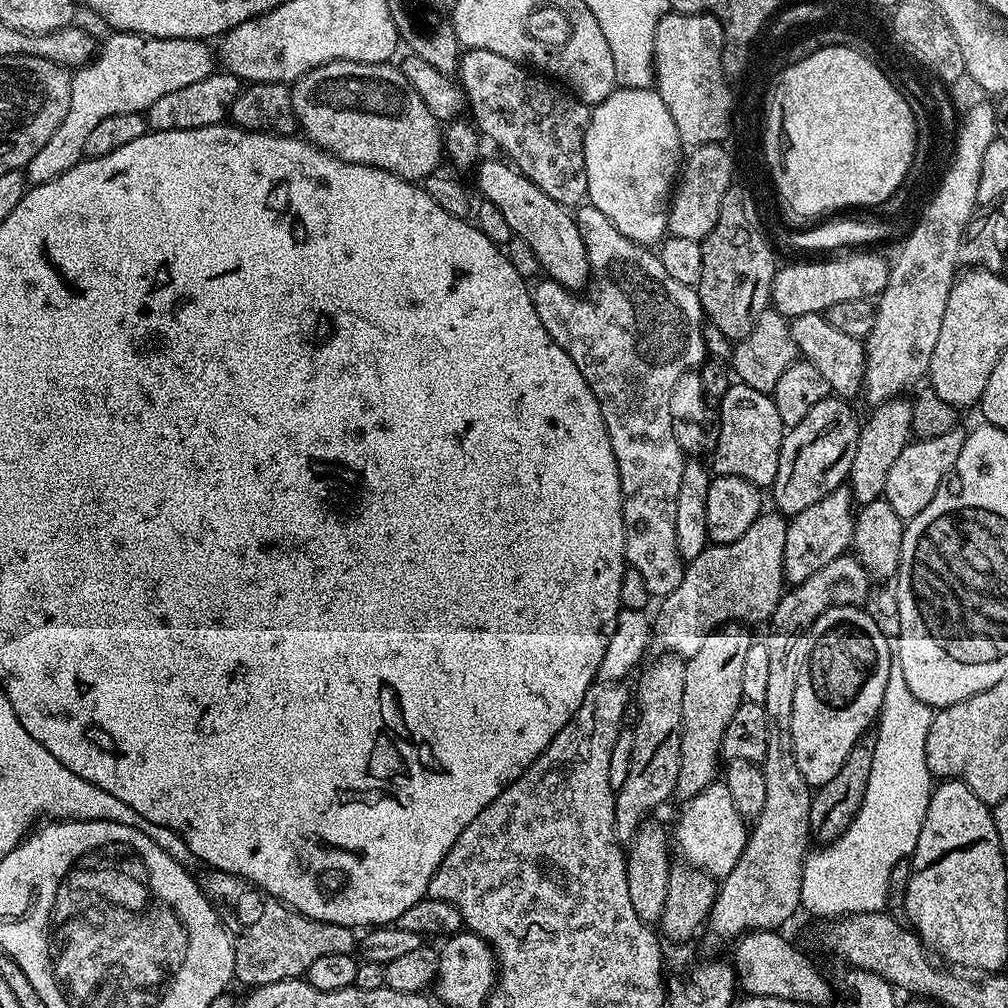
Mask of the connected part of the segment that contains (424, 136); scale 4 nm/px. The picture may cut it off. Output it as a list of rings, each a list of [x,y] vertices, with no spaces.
[[[335,60],[311,68],[291,85],[294,114],[308,143],[331,156],[423,182],[442,162],[442,124],[394,65]]]

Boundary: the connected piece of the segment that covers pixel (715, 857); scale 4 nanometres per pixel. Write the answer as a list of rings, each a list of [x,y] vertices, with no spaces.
[[[713,782],[710,786],[706,786],[696,796],[687,797],[683,801],[684,809],[680,812],[680,817],[676,820],[676,844],[674,840],[674,848],[681,852],[683,863],[691,864],[693,868],[699,868],[700,871],[708,873],[713,878],[723,878],[730,874],[730,870],[734,870],[734,866],[738,866],[738,858],[742,858],[742,850],[748,845],[748,838],[750,835],[749,825],[746,823],[746,818],[738,810],[738,806],[734,806],[734,798],[730,798],[730,790],[723,782]]]

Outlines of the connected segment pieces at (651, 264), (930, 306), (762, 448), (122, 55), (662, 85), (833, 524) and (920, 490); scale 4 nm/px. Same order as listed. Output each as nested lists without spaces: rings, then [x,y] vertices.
[[[585,202],[575,209],[574,215],[578,234],[582,234],[582,242],[586,246],[586,258],[590,273],[590,283],[586,288],[588,297],[580,296],[584,294],[571,288],[564,288],[553,280],[540,278],[530,288],[534,310],[538,314],[538,322],[542,322],[542,326],[546,330],[546,334],[550,334],[550,338],[554,338],[554,342],[558,342],[558,346],[562,346],[562,350],[566,350],[566,354],[570,354],[574,366],[578,366],[582,378],[586,378],[586,386],[590,386],[590,390],[602,410],[602,418],[606,422],[606,430],[610,434],[610,446],[614,450],[614,458],[618,466],[618,478],[622,490],[624,558],[627,567],[638,570],[638,574],[642,574],[642,579],[646,581],[649,597],[663,598],[674,594],[674,590],[678,590],[678,582],[682,582],[686,567],[685,561],[680,559],[678,542],[674,538],[674,506],[678,502],[678,486],[682,482],[686,453],[684,453],[685,449],[680,441],[676,439],[672,415],[670,414],[670,394],[674,390],[674,382],[678,382],[678,378],[682,378],[682,374],[686,374],[689,370],[699,369],[706,360],[703,342],[703,326],[706,323],[704,307],[700,305],[700,297],[693,285],[674,282],[674,278],[670,278],[670,274],[666,274],[666,269],[663,268],[659,255],[651,247],[636,244],[630,238],[626,238],[626,234],[622,234],[618,230],[618,226],[614,226],[614,222],[610,222],[610,218],[606,218],[606,214],[602,214],[602,210],[598,210],[593,204]]]
[[[990,103],[988,104],[976,104],[968,113],[963,113],[962,119],[958,124],[958,131],[955,134],[954,142],[960,145],[959,156],[955,156],[956,162],[954,163],[952,170],[949,171],[946,168],[943,169],[941,175],[941,184],[937,186],[936,193],[932,196],[932,201],[924,208],[924,213],[920,216],[920,221],[912,228],[912,233],[904,240],[904,245],[900,248],[900,253],[896,256],[896,261],[891,261],[888,269],[888,281],[884,287],[883,292],[880,293],[878,299],[875,301],[876,317],[874,318],[873,328],[870,330],[866,337],[866,343],[864,345],[864,386],[862,389],[863,399],[869,400],[869,405],[875,406],[886,402],[887,400],[893,400],[895,396],[907,393],[907,388],[911,384],[919,385],[921,381],[927,377],[928,367],[930,366],[930,358],[934,354],[934,346],[938,342],[938,333],[942,327],[942,314],[946,314],[946,298],[950,298],[950,290],[952,289],[952,282],[958,275],[958,267],[961,263],[960,259],[960,246],[964,243],[964,237],[968,231],[968,223],[972,221],[974,213],[977,211],[978,205],[976,199],[978,198],[978,178],[982,174],[982,158],[986,155],[986,149],[990,146],[990,142],[994,142],[998,139],[998,133],[996,131],[996,109]]]
[[[739,382],[729,383],[718,403],[718,427],[714,432],[716,453],[710,459],[711,471],[716,476],[742,478],[761,490],[771,489],[778,474],[780,447],[786,431],[782,418],[778,418],[778,406],[774,406],[769,393]]]
[[[117,32],[111,33],[105,44],[99,45],[98,51],[93,55],[87,64],[75,69],[72,72],[72,89],[70,90],[70,110],[66,114],[66,118],[62,118],[62,126],[58,126],[58,130],[54,130],[54,135],[50,138],[50,142],[46,142],[46,146],[42,146],[42,150],[38,150],[38,154],[34,154],[34,158],[28,164],[26,176],[32,184],[41,184],[47,180],[58,178],[58,174],[62,174],[66,170],[70,170],[74,165],[82,159],[85,159],[84,147],[86,146],[86,138],[92,131],[94,126],[98,126],[98,122],[102,122],[102,118],[110,118],[110,114],[130,114],[138,112],[147,113],[150,106],[154,106],[154,102],[158,102],[158,98],[162,98],[162,94],[171,94],[173,90],[182,90],[182,86],[190,86],[190,82],[202,82],[202,78],[211,76],[218,68],[218,56],[214,51],[211,43],[202,40],[187,40],[186,38],[158,38],[157,36],[141,36],[139,32]]]
[[[665,12],[658,22],[658,30],[654,30],[654,91],[666,102],[666,110],[670,110],[670,118],[674,118],[674,126],[678,126],[680,143],[684,146],[697,144],[719,144],[727,141],[728,134],[733,131],[728,121],[728,92],[721,83],[724,72],[724,46],[726,37],[720,19],[711,12]]]
[[[841,486],[822,502],[814,502],[806,510],[788,520],[786,530],[786,550],[784,551],[784,578],[789,585],[801,584],[814,574],[814,570],[822,570],[826,562],[834,562],[834,558],[845,555],[852,548],[852,535],[856,517],[852,493],[847,487]]]
[[[951,428],[946,434],[938,434],[938,438],[913,439],[904,447],[902,454],[898,454],[890,475],[886,477],[883,499],[888,500],[890,506],[894,506],[894,514],[898,514],[900,520],[912,520],[918,514],[922,514],[926,506],[930,506],[930,498],[938,494],[952,467],[958,462],[958,454],[962,454],[966,435],[965,429],[962,428]]]

